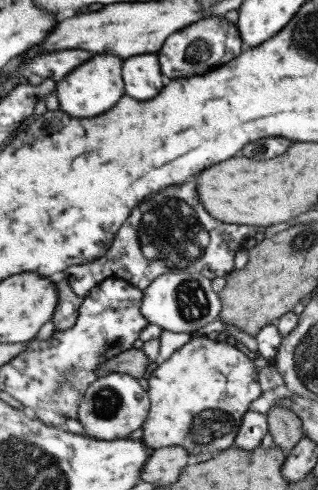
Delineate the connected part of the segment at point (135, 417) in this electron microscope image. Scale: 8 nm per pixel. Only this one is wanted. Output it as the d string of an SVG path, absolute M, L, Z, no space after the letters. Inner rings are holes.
M107 373L94 380L79 405L77 420L85 427L85 433L95 440L111 442L129 439L129 435L142 427L150 409L148 392L142 380L123 373Z

